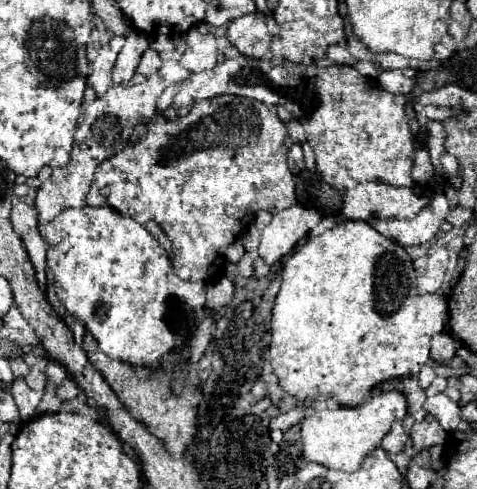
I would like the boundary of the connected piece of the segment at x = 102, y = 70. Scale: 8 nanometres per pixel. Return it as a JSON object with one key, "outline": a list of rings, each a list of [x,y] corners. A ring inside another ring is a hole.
{"outline":[[[113,36],[105,46],[101,46],[97,58],[91,64],[87,82],[95,88],[97,94],[103,94],[111,86],[111,70],[115,66],[115,60],[117,60],[117,54],[119,54],[123,42],[125,42],[123,36]]]}

